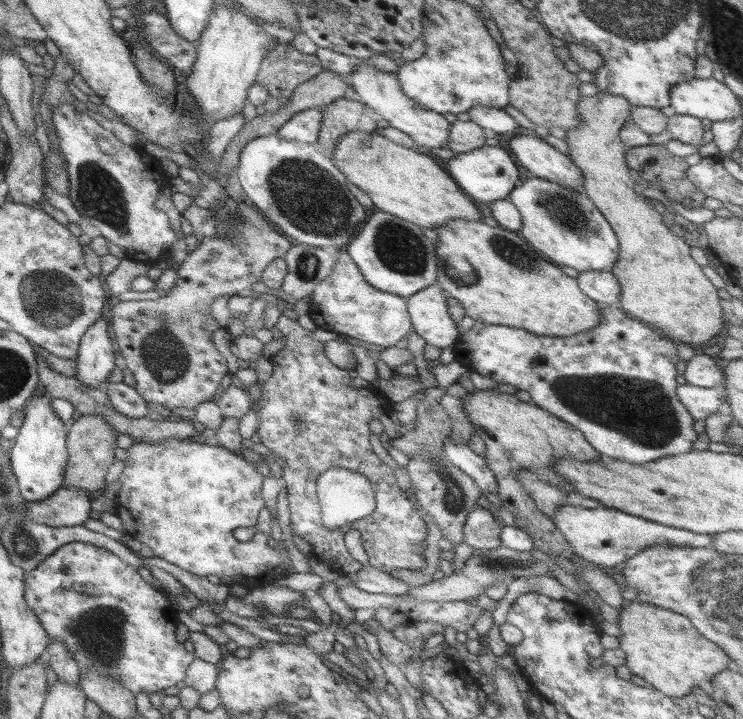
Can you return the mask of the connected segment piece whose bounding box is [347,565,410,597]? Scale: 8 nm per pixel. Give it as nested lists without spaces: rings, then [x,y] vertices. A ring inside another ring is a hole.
[[[368,565],[362,566],[362,570],[358,573],[348,573],[347,577],[352,580],[354,586],[370,594],[398,595],[400,597],[410,590],[410,586],[402,580],[398,580],[391,574],[386,574],[386,572],[376,570]]]

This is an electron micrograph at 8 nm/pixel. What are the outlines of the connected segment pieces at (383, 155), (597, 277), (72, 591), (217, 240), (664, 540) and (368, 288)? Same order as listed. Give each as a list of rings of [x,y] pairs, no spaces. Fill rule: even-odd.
[[[349,132],[330,154],[331,161],[342,171],[350,185],[360,187],[378,211],[413,222],[420,229],[436,231],[451,220],[480,220],[480,209],[453,180],[452,175],[430,155],[400,146],[379,132]]]
[[[611,270],[579,272],[576,280],[580,290],[585,295],[588,295],[591,299],[594,299],[601,308],[621,308],[621,285],[619,284],[618,279],[614,276],[614,274],[612,274]]]
[[[69,542],[26,574],[24,598],[39,618],[52,641],[60,641],[70,649],[82,669],[96,667],[110,679],[118,679],[134,696],[138,692],[161,692],[184,680],[195,654],[186,651],[176,639],[175,606],[169,596],[142,579],[137,570],[105,548],[85,542]]]
[[[247,202],[238,203],[235,211],[231,214],[231,217],[226,217],[223,223],[223,228],[230,229],[230,231],[232,231],[232,236],[220,236],[215,233],[214,229],[211,229],[200,244],[197,244],[197,248],[190,251],[185,258],[185,261],[181,262],[181,265],[177,270],[178,281],[170,289],[171,291],[168,295],[153,300],[120,301],[119,303],[112,305],[111,309],[107,312],[109,316],[112,316],[109,324],[110,328],[112,328],[112,334],[114,334],[114,344],[116,346],[116,350],[119,351],[119,353],[124,357],[124,362],[126,362],[128,370],[132,372],[134,380],[136,380],[136,387],[134,388],[141,394],[141,397],[146,402],[161,404],[170,410],[172,408],[195,409],[198,404],[202,404],[202,402],[206,402],[207,400],[213,398],[214,394],[216,394],[216,390],[218,390],[218,386],[220,386],[220,380],[222,380],[224,376],[229,375],[229,373],[226,359],[224,359],[224,357],[222,357],[222,355],[220,355],[218,350],[214,347],[210,332],[205,329],[205,320],[208,317],[212,317],[212,313],[210,313],[210,303],[219,296],[231,297],[236,294],[250,293],[252,284],[260,281],[260,277],[262,276],[264,269],[273,260],[276,260],[276,258],[283,257],[286,254],[286,251],[293,245],[288,237],[282,236],[282,234],[278,234],[278,232],[274,230],[275,228],[273,224],[256,207],[248,204]]]
[[[558,506],[551,517],[555,527],[562,533],[573,553],[591,562],[600,569],[614,569],[641,550],[652,545],[672,545],[681,547],[708,547],[712,535],[696,534],[676,527],[664,526],[648,519],[626,514],[624,511],[598,507],[594,510],[582,506]]]
[[[340,248],[332,272],[314,287],[309,298],[311,301],[305,310],[317,328],[328,332],[344,334],[368,344],[388,348],[395,346],[396,342],[402,340],[403,336],[412,330],[407,299],[397,294],[390,294],[388,291],[378,290],[366,282],[364,275],[346,252],[346,248]]]

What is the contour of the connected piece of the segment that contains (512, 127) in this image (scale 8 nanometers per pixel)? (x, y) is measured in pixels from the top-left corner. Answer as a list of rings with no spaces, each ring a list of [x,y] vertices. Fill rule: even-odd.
[[[473,106],[467,112],[472,121],[481,126],[491,135],[494,134],[520,134],[520,125],[514,121],[510,114],[504,109],[497,109],[488,106]]]

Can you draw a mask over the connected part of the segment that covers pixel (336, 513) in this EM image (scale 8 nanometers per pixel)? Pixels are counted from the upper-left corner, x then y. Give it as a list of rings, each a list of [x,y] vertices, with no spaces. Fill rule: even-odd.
[[[332,468],[320,474],[317,481],[316,498],[321,508],[322,524],[330,531],[369,516],[375,508],[375,494],[372,484],[362,474],[344,468]]]

